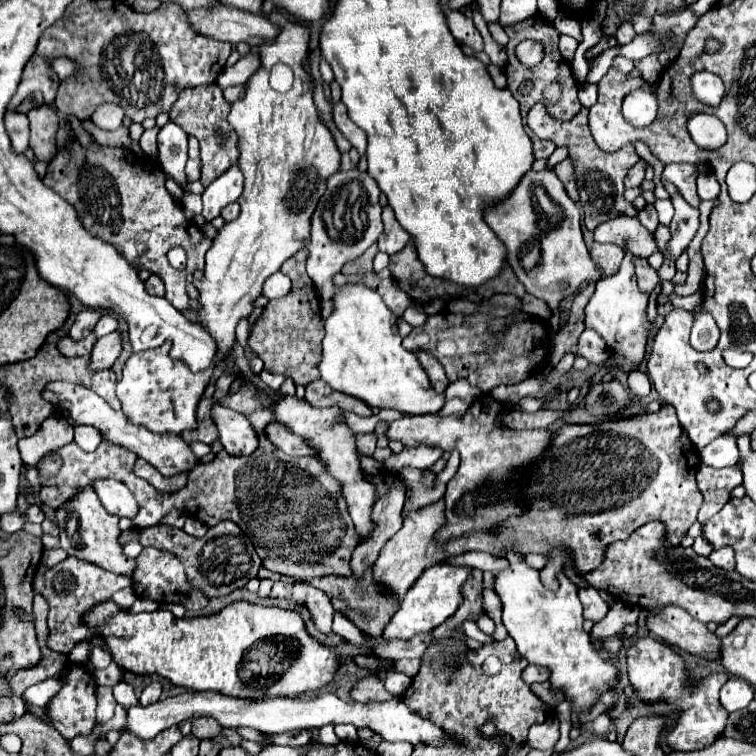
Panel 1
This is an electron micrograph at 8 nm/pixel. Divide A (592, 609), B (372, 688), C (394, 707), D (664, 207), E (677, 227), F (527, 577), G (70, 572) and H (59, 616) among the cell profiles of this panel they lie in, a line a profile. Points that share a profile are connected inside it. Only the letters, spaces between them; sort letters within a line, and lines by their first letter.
A
B
C
D
E
F
G H

